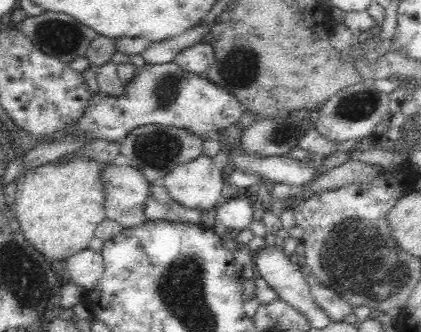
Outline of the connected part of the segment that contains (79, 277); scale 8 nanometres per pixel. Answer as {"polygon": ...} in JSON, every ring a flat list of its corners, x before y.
{"polygon":[[88,248,68,256,68,274,70,283,90,289,100,281,104,273,103,257,101,252,93,252]]}

